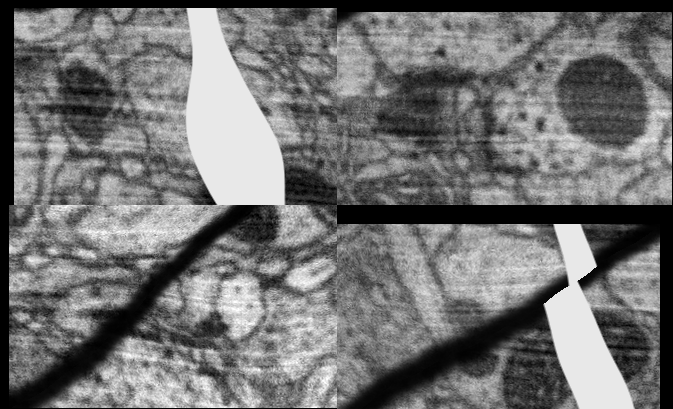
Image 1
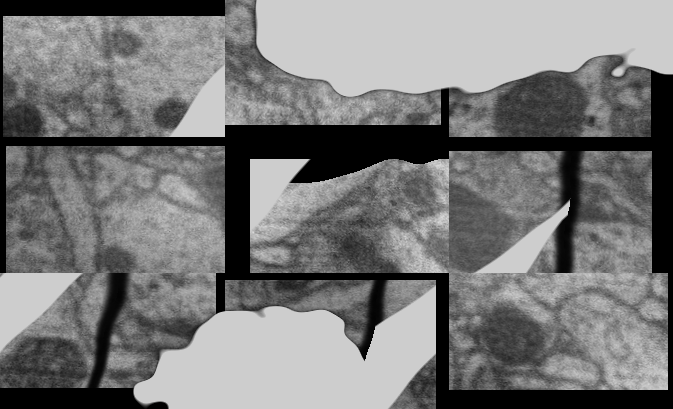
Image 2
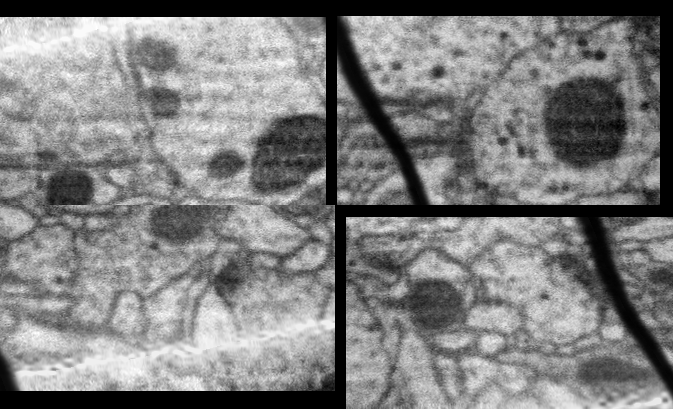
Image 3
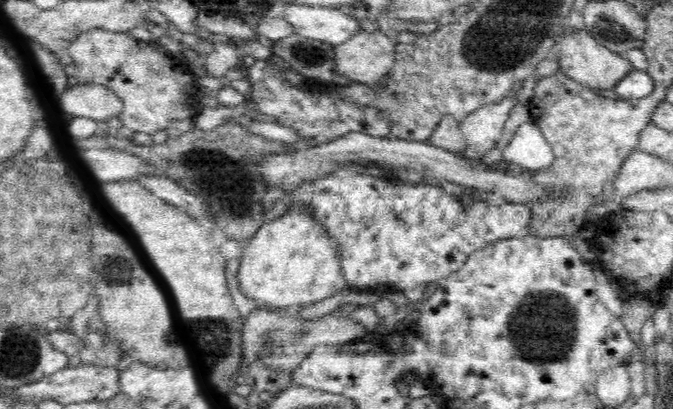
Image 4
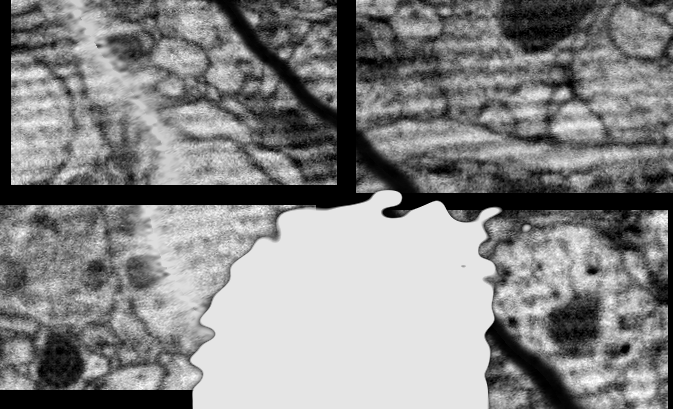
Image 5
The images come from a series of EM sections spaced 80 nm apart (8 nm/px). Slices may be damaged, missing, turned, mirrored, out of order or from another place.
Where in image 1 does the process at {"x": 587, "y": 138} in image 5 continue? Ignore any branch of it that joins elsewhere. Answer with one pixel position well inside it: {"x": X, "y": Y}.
{"x": 241, "y": 308}

